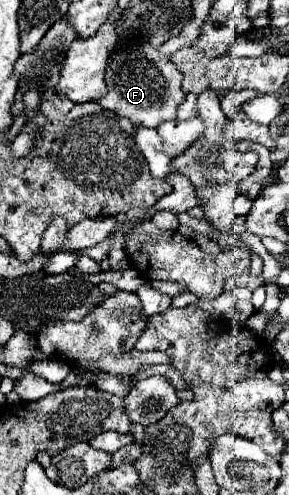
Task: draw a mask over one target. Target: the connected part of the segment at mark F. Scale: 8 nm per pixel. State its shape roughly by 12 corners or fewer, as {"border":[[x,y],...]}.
{"border":[[159,47],[113,51],[97,103],[159,127],[185,101]]}

